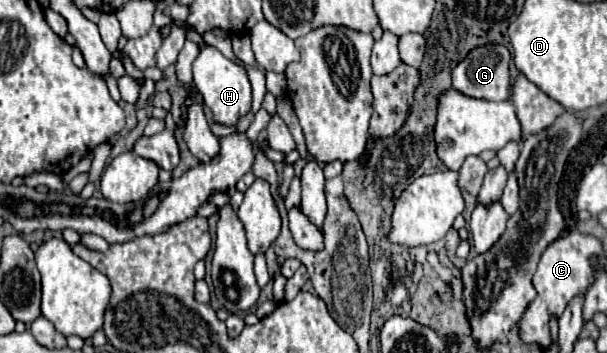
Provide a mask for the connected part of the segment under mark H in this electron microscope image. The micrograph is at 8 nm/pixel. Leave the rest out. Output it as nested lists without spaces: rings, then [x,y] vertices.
[[[206,46],[200,50],[198,58],[194,60],[194,84],[204,100],[204,106],[212,114],[212,120],[224,126],[234,126],[242,116],[250,112],[250,82],[242,66],[228,60],[222,52],[218,52],[212,46]]]

